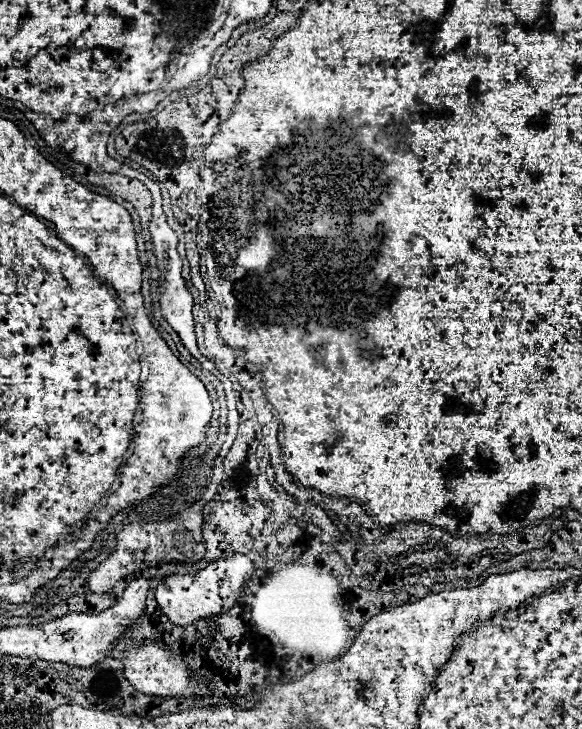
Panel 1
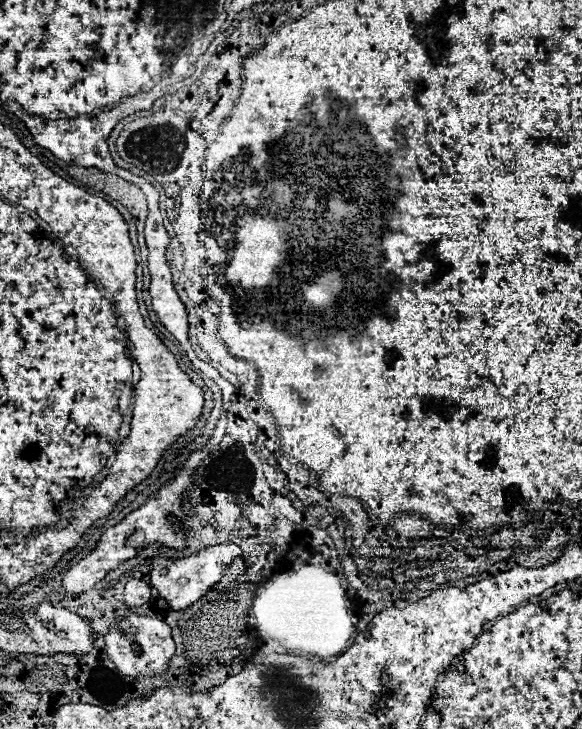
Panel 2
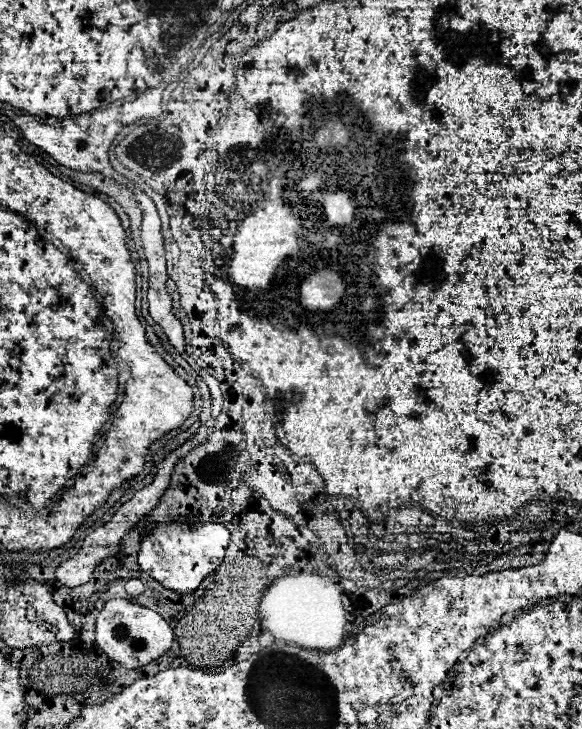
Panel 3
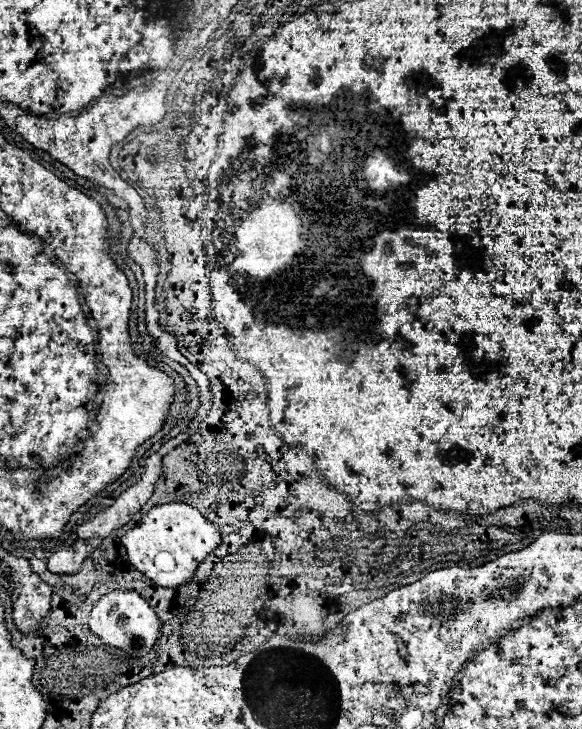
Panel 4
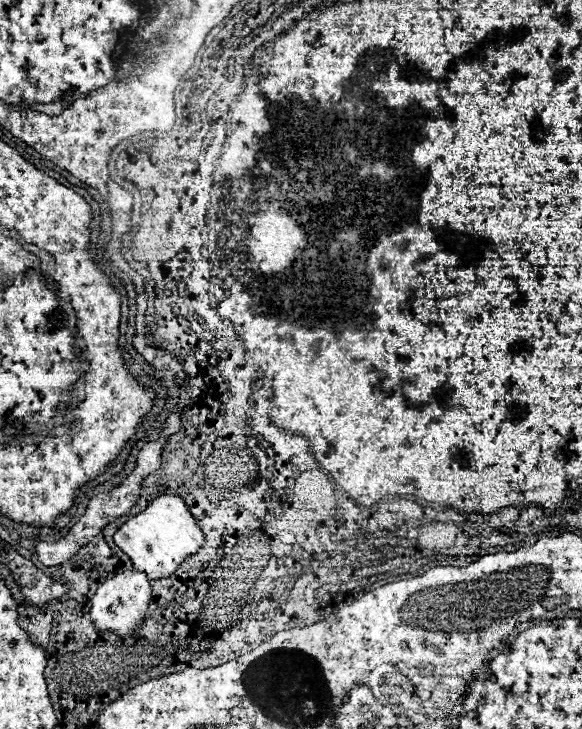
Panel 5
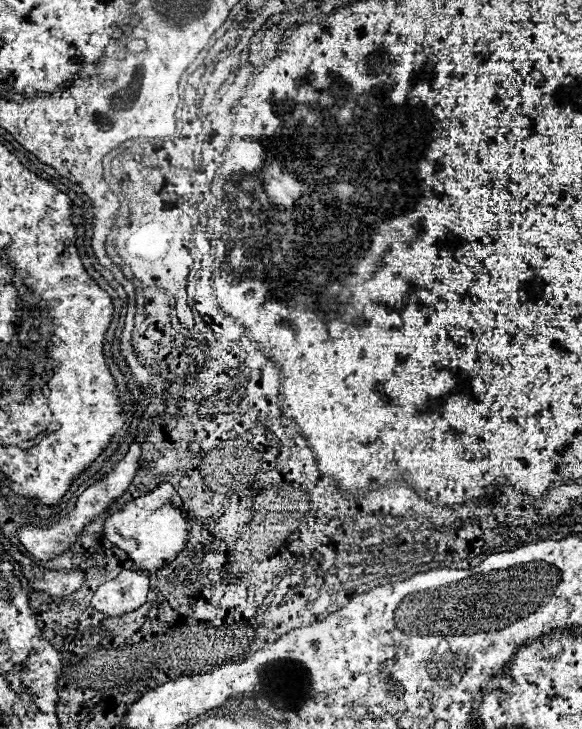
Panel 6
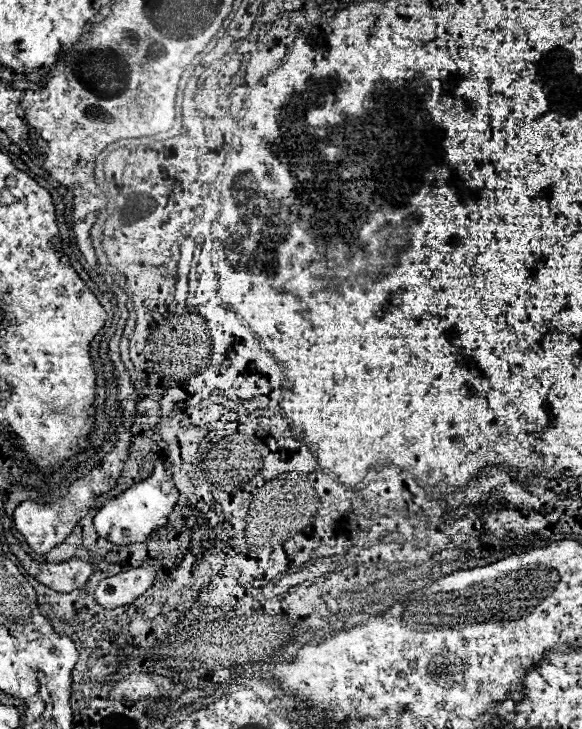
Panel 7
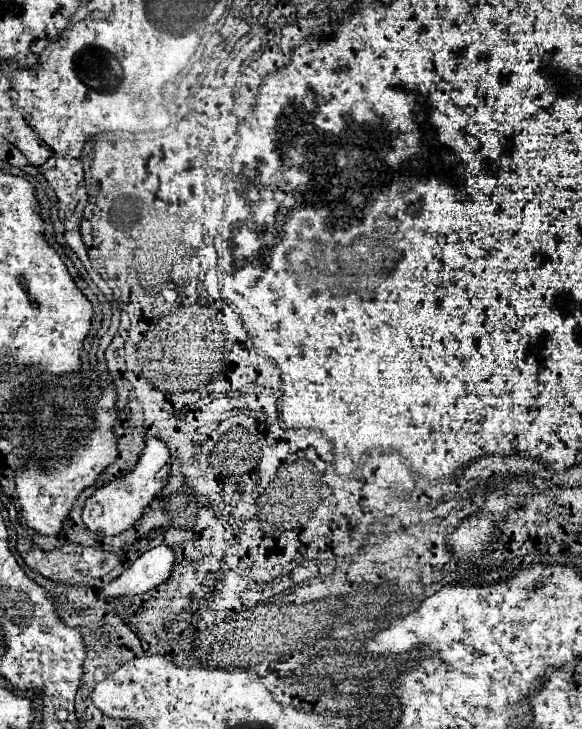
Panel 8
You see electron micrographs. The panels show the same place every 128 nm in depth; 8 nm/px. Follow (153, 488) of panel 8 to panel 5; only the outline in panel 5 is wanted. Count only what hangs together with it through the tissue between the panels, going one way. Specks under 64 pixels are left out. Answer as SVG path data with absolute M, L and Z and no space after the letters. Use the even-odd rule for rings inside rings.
M162 494L156 500L148 504L146 510L142 510L136 518L130 518L116 534L114 542L116 546L130 556L136 570L144 572L150 580L160 580L172 576L180 564L198 554L204 546L204 534L202 528L196 524L192 512L184 504L184 500L176 494Z

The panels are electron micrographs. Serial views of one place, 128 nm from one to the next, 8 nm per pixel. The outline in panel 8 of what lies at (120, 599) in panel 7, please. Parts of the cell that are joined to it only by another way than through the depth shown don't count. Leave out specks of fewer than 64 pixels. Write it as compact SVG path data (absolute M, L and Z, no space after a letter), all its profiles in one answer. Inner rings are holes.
M156 546L144 552L132 566L128 566L116 580L104 584L102 594L110 598L118 596L134 596L144 594L158 584L162 584L174 566L174 552L168 546Z

